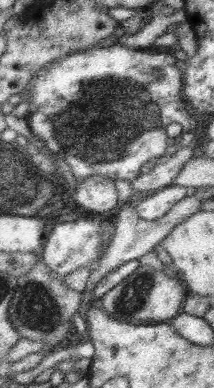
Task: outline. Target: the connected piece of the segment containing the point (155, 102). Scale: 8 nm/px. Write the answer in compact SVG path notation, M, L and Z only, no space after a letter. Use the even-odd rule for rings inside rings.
M114 44L105 47L88 47L84 50L63 55L62 57L58 57L58 59L58 63L50 61L50 64L46 64L46 66L42 67L24 87L24 90L20 93L20 97L25 98L29 102L26 116L28 117L27 123L30 125L30 129L45 142L50 152L54 153L55 156L62 159L68 167L70 167L70 171L76 181L81 182L84 178L90 176L102 176L130 182L140 174L140 166L144 161L163 155L166 151L170 150L177 141L180 141L183 133L194 131L196 128L196 121L184 110L185 101L182 89L181 65L178 64L174 56L172 56L171 50L159 51L152 47L129 48L120 44ZM155 71L160 74L158 77L154 77ZM168 123L178 123L178 125L180 125L181 133L179 136L175 138L166 136L164 129L166 129Z

